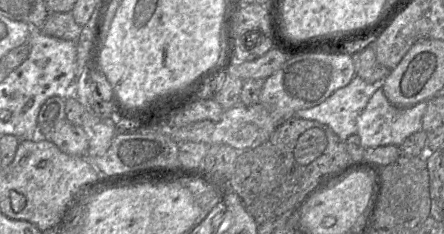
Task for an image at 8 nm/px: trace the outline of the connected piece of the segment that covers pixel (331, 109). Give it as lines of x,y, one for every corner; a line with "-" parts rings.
359,76
332,93
322,103
297,111
294,117
314,120
330,127
341,140
357,134
357,117
373,94
383,86
384,80
367,83

